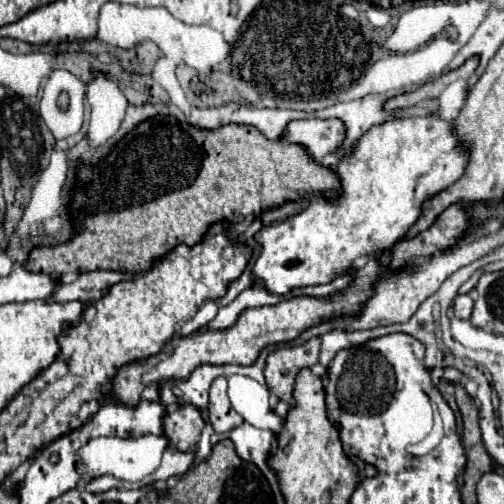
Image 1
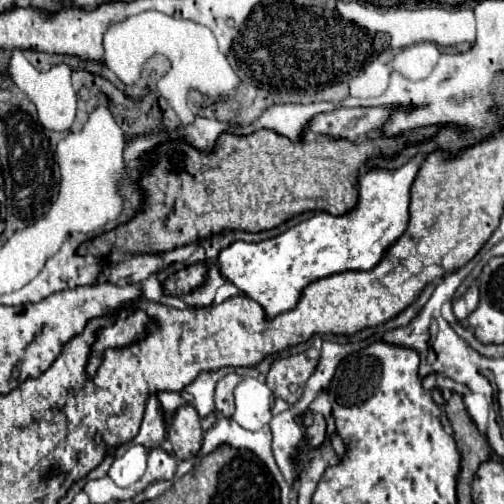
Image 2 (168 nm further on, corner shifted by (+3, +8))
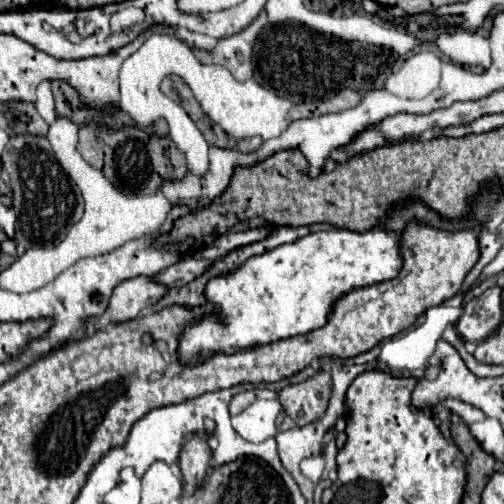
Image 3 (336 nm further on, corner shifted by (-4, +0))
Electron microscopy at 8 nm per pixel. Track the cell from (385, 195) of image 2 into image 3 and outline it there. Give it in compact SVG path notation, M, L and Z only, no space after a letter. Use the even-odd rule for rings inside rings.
M374 226L372 230L364 234L354 234L344 228L332 228L326 232L308 234L292 244L282 244L260 256L250 256L236 270L214 276L206 284L206 298L218 308L222 308L222 312L226 314L226 320L222 322L216 316L206 316L202 322L186 328L178 348L180 362L194 364L196 360L206 360L214 352L232 354L232 352L256 348L262 344L270 344L282 338L290 338L290 336L298 336L298 334L306 334L310 330L322 328L328 320L334 300L338 300L344 292L350 292L360 286L372 286L378 282L394 280L398 276L402 268L400 244L402 244L402 234L388 232L382 226Z

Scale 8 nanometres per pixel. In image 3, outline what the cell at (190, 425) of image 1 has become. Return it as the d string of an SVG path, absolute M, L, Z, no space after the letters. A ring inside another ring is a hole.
M192 436L180 452L180 470L182 478L188 484L202 484L210 462L210 446L200 436Z

